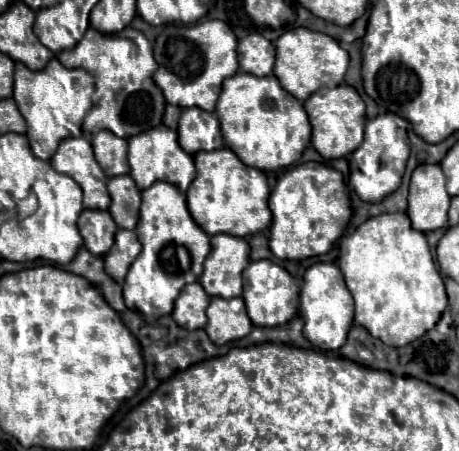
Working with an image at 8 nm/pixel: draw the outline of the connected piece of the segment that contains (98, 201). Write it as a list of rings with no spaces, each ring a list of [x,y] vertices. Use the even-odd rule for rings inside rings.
[[[72,137],[60,143],[56,155],[50,159],[58,173],[72,177],[84,191],[84,207],[108,209],[110,195],[106,191],[108,177],[100,171],[92,155],[92,145],[86,137]]]

